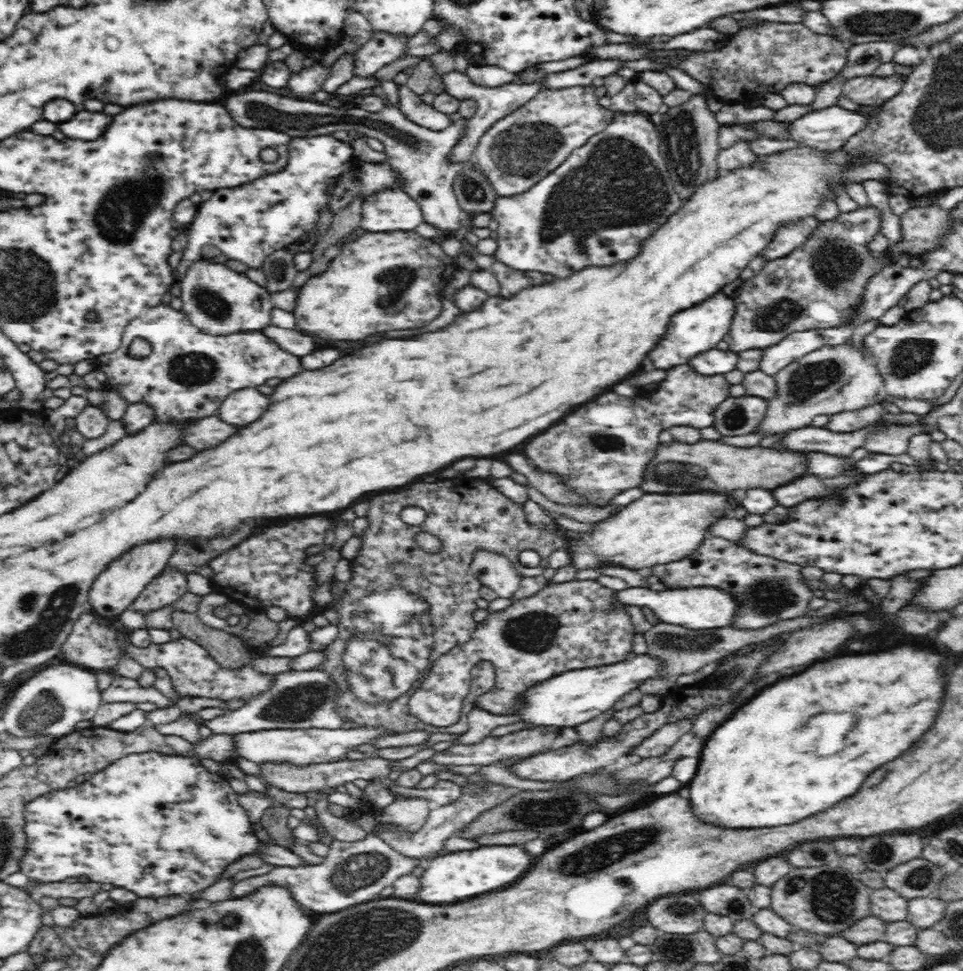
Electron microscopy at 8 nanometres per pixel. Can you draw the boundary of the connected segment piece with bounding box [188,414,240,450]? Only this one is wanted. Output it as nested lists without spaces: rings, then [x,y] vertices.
[[[218,415],[204,418],[196,424],[196,428],[192,428],[192,436],[188,436],[188,446],[192,446],[194,450],[206,450],[212,448],[220,442],[224,442],[228,436],[232,436],[234,432],[238,432],[240,428],[222,422]]]

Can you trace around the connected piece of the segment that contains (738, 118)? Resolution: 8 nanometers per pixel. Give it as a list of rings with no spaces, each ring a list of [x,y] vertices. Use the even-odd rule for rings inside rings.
[[[724,102],[724,106],[715,114],[719,127],[733,127],[734,125],[744,125],[758,120],[772,120],[774,110],[770,108],[745,107],[742,103]]]

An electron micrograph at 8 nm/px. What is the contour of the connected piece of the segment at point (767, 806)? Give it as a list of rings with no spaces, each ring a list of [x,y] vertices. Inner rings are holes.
[[[904,644],[884,652],[838,656],[826,662],[816,662],[800,674],[768,686],[716,728],[716,738],[714,732],[708,738],[698,772],[690,784],[694,814],[706,824],[724,828],[766,828],[804,820],[834,806],[842,798],[856,794],[874,768],[894,760],[908,748],[908,744],[912,744],[912,740],[920,740],[920,736],[928,732],[928,724],[932,724],[932,716],[936,716],[932,712],[940,708],[940,692],[944,692],[944,676],[940,674],[942,662],[944,654],[932,646]],[[820,712],[856,714],[856,724],[846,734],[850,742],[846,742],[846,748],[834,756],[816,756],[814,740],[818,740],[818,732],[800,726],[806,718]]]

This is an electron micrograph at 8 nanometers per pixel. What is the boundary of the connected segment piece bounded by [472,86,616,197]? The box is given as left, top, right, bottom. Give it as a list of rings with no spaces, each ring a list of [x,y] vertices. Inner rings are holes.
[[[570,86],[542,90],[516,111],[494,122],[480,136],[472,152],[475,166],[490,181],[498,197],[511,197],[526,192],[537,181],[559,168],[573,150],[584,146],[592,136],[602,132],[613,121],[616,113],[598,104],[595,89],[595,86]]]

